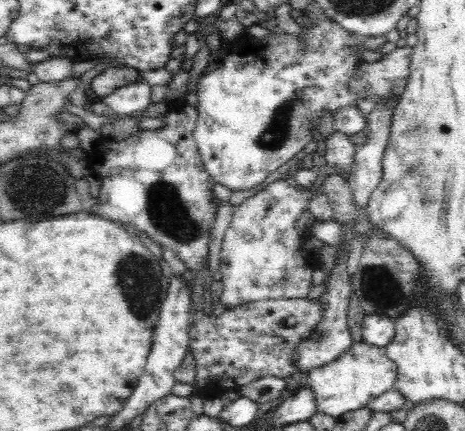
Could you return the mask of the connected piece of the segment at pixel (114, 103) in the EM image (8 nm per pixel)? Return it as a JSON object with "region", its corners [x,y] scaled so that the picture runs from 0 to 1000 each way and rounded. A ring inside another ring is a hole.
{"region":[[[288,186],[260,197],[222,234],[252,265],[282,265],[290,255],[312,255],[323,239],[327,200],[310,186]]]}

